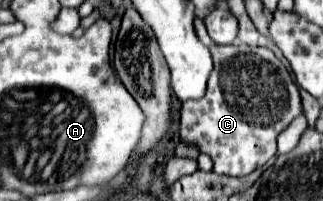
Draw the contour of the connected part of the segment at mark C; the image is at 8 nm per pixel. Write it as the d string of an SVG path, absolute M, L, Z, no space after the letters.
M214 45L214 69L202 99L184 101L180 117L182 141L194 143L214 161L218 175L244 177L276 155L276 137L302 113L300 93L288 69L264 47Z

